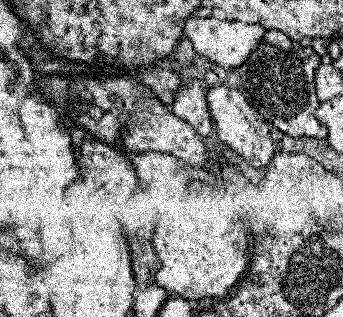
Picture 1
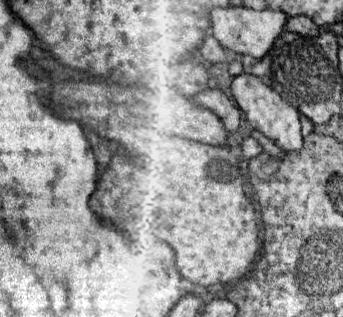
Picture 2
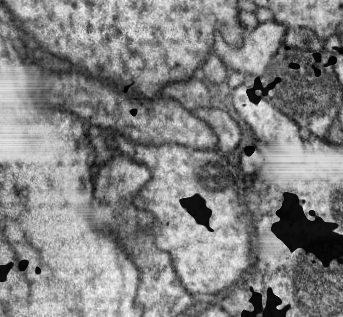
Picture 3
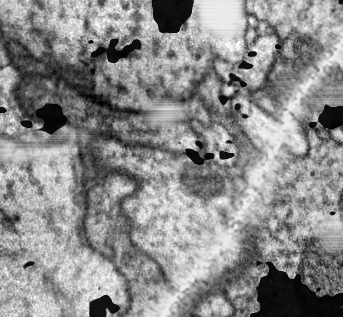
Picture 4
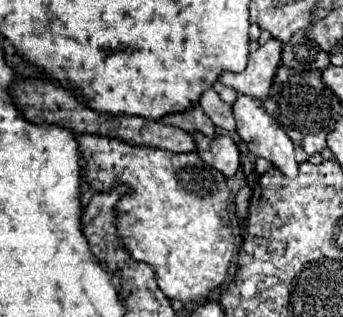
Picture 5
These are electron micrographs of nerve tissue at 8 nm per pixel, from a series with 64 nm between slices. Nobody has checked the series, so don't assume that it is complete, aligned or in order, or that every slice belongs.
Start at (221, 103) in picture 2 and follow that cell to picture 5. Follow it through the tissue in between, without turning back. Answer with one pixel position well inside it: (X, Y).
(222, 153)

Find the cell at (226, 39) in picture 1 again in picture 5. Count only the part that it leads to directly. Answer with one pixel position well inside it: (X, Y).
(256, 81)

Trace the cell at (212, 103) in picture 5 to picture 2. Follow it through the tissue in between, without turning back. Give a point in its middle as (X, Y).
(211, 50)

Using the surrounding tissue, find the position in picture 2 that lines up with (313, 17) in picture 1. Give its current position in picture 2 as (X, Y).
(335, 0)

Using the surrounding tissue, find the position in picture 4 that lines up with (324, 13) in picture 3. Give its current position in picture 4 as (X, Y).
(320, 21)

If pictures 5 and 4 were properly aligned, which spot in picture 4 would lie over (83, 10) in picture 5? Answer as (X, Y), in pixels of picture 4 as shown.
(81, 8)

